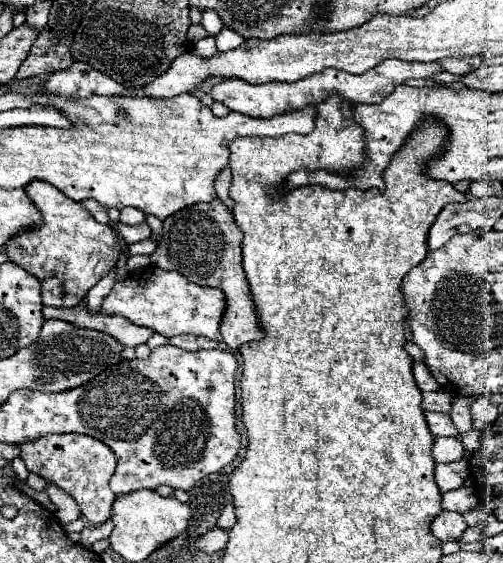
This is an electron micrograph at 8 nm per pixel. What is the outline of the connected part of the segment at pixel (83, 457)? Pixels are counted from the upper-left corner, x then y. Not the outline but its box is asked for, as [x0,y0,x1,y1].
[20,433,116,523]

